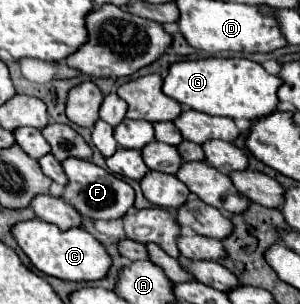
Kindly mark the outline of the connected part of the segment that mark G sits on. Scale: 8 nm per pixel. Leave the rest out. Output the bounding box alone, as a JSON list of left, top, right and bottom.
[164,58,282,120]

